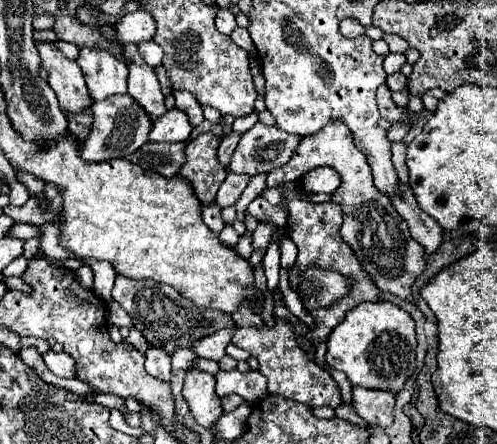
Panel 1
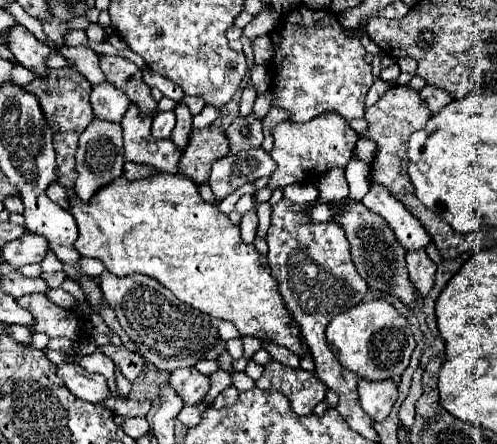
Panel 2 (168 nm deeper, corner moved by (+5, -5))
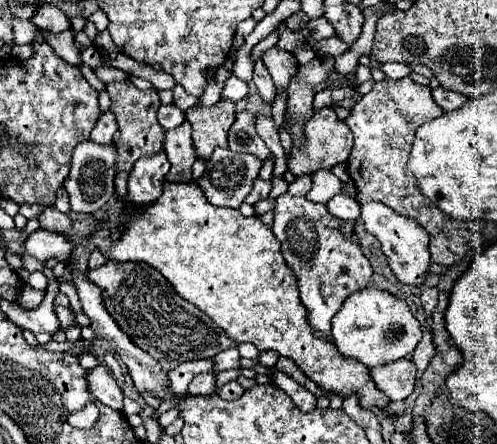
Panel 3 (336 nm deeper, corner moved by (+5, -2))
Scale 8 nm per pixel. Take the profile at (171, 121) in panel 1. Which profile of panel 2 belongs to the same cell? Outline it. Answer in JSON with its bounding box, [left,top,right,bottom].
[153,111,175,139]

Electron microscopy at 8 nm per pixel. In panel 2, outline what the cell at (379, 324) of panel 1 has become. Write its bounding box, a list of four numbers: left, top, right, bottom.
[325,299,415,381]

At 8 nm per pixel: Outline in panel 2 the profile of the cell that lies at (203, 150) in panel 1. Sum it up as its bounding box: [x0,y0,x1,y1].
[179,125,229,183]

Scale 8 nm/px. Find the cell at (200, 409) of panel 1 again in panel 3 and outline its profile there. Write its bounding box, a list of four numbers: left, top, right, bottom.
[189,372,215,396]

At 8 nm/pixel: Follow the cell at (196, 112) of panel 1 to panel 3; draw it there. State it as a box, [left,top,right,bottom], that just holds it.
[165,120,197,182]

